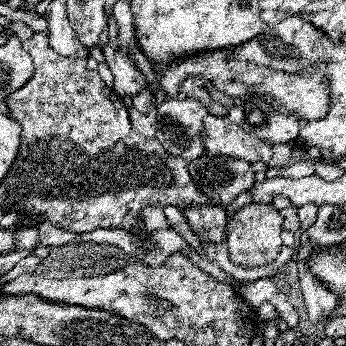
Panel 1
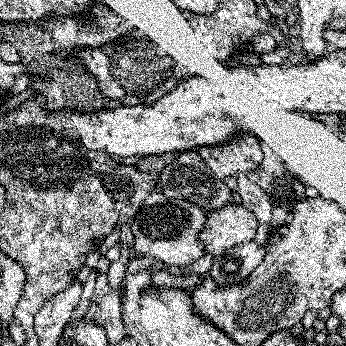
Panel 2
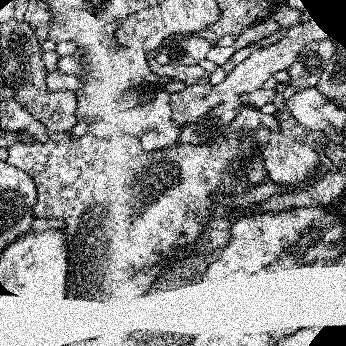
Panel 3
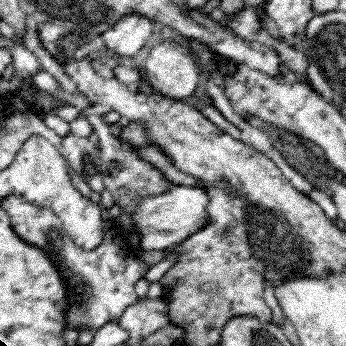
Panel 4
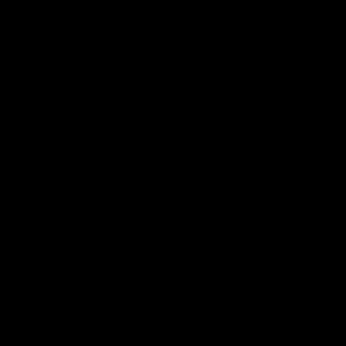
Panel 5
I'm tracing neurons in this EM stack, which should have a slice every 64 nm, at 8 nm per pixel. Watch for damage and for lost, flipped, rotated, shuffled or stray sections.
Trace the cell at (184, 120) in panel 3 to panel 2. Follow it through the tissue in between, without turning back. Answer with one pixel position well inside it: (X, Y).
(233, 226)

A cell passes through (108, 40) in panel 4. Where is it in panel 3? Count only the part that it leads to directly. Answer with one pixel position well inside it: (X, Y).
(315, 113)

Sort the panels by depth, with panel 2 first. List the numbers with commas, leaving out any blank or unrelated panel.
2, 1, 3, 4

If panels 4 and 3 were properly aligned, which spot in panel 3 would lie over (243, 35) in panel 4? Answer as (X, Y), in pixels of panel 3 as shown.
(319, 242)

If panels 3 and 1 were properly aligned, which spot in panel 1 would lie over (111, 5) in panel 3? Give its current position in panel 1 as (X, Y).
(194, 50)

